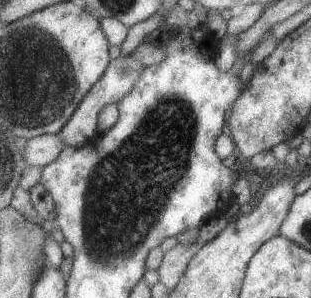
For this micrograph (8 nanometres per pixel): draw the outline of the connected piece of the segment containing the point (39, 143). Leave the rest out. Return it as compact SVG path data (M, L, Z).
M58 133L56 135L44 134L28 140L22 151L28 166L43 168L45 165L56 161L67 147L68 143L64 143Z

